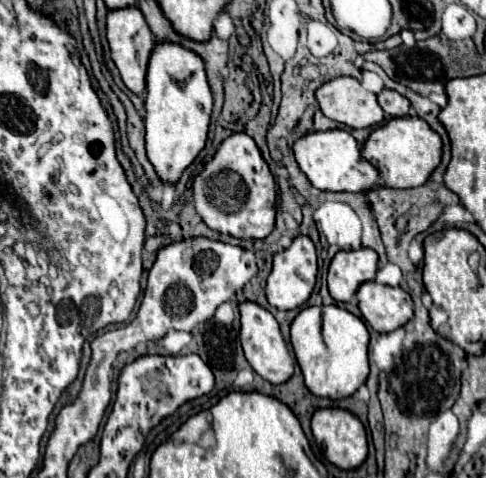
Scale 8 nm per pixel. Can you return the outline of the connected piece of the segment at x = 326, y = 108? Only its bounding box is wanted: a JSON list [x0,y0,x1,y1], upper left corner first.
[316,77,384,129]

